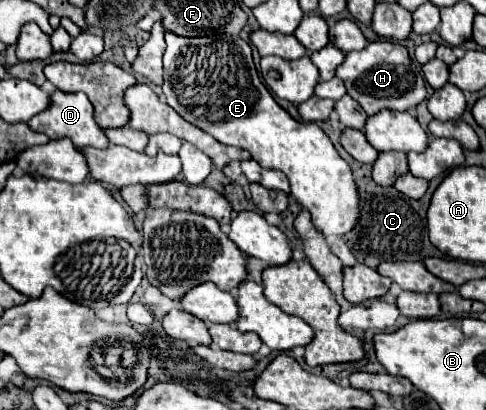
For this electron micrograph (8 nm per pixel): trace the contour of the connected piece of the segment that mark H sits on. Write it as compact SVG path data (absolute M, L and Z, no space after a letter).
M377 40L369 42L359 52L349 52L345 56L345 62L337 68L337 76L345 82L347 94L361 104L367 116L373 116L383 108L407 112L409 108L415 108L417 104L427 100L423 72L413 64L407 48L395 42Z

